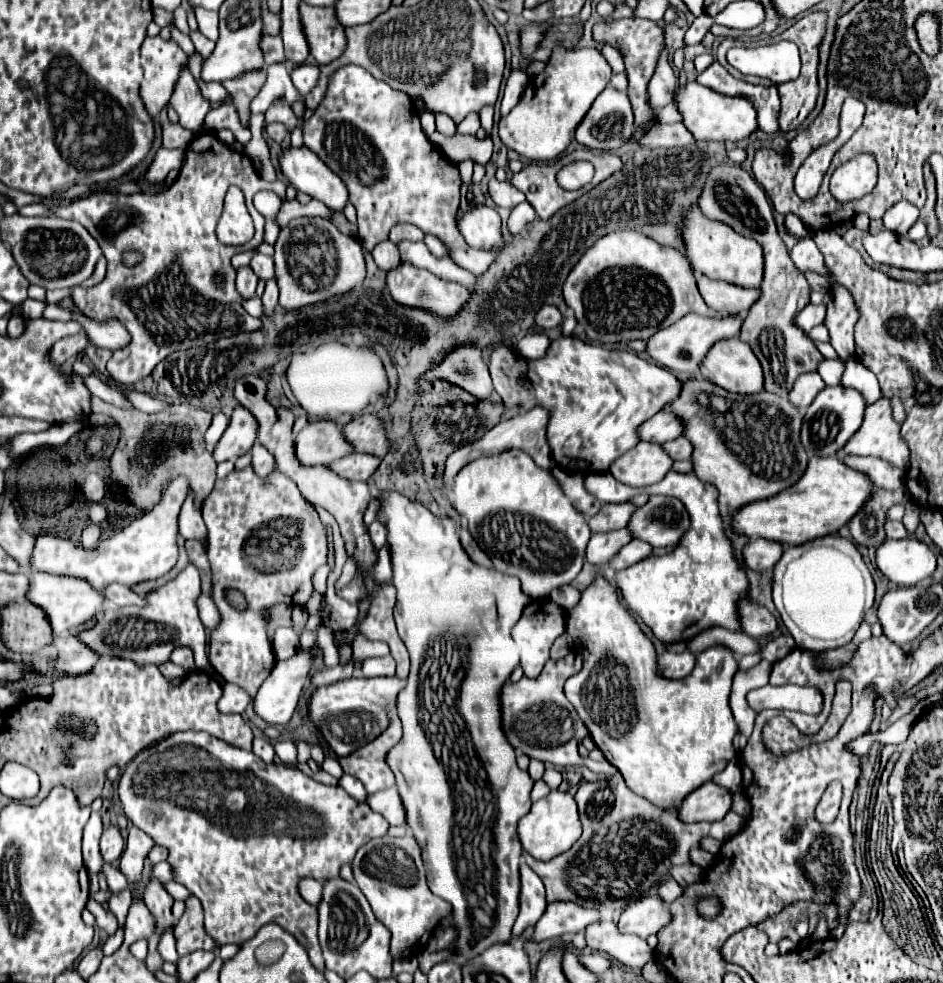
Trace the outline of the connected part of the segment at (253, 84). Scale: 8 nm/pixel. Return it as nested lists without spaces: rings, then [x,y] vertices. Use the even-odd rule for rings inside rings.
[[[260,68],[258,72],[244,72],[242,76],[236,76],[234,80],[222,82],[222,86],[228,90],[224,104],[234,104],[240,122],[246,128],[248,128],[248,120],[251,115],[250,102],[260,92],[264,82],[266,82],[266,68]]]

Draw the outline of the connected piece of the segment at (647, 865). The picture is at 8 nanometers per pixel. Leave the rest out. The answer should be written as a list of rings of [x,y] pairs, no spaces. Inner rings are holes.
[[[614,774],[610,780],[582,782],[576,792],[576,802],[584,832],[570,850],[546,862],[524,854],[526,864],[544,882],[548,902],[566,900],[582,904],[584,908],[622,910],[636,900],[636,894],[642,898],[652,884],[666,878],[668,864],[672,866],[672,850],[684,850],[684,862],[688,862],[690,850],[702,838],[712,836],[724,842],[744,828],[744,818],[736,812],[728,812],[722,822],[684,824],[676,812],[656,808],[646,798],[634,794],[622,780],[622,774]]]

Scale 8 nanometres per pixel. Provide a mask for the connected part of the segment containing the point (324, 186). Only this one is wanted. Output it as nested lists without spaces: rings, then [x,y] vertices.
[[[286,148],[278,156],[278,166],[286,180],[300,192],[324,202],[332,210],[342,210],[348,202],[344,182],[310,148]]]

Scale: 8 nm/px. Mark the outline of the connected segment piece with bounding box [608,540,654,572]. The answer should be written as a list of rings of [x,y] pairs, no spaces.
[[[632,540],[630,544],[626,544],[626,546],[608,562],[608,566],[618,572],[618,570],[624,570],[624,568],[628,568],[628,566],[632,566],[632,564],[638,564],[638,562],[646,560],[652,552],[654,552],[654,548],[652,548],[650,544],[646,544],[646,542],[642,542],[642,540]]]

